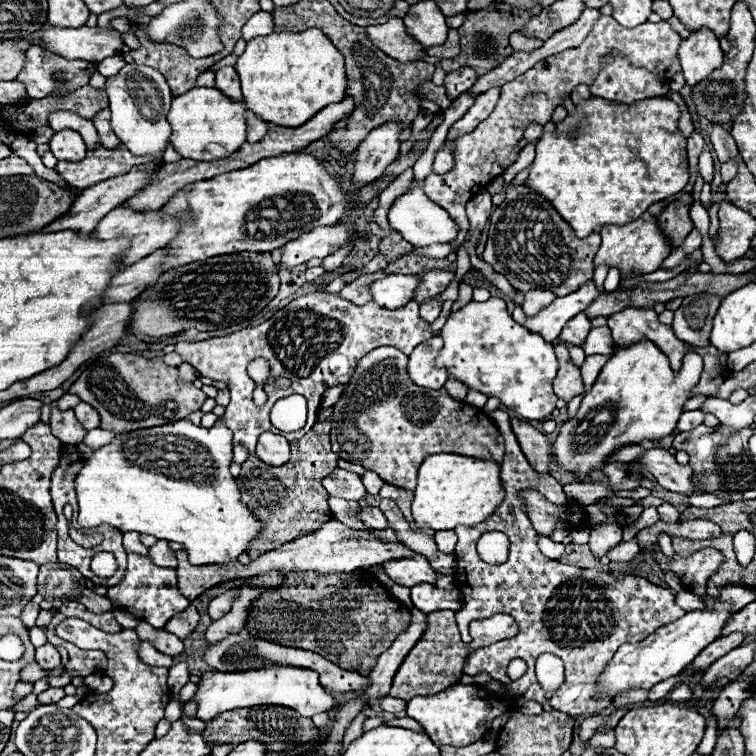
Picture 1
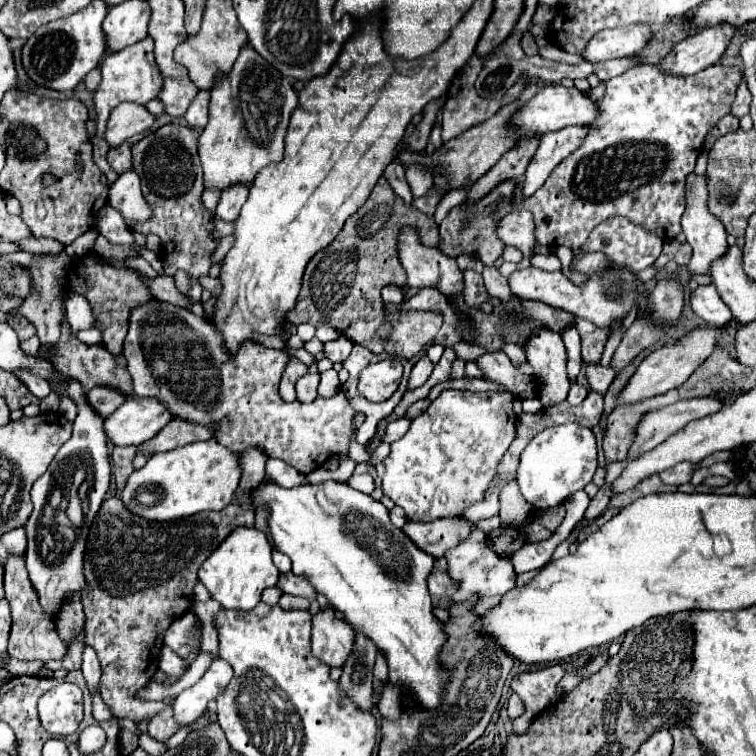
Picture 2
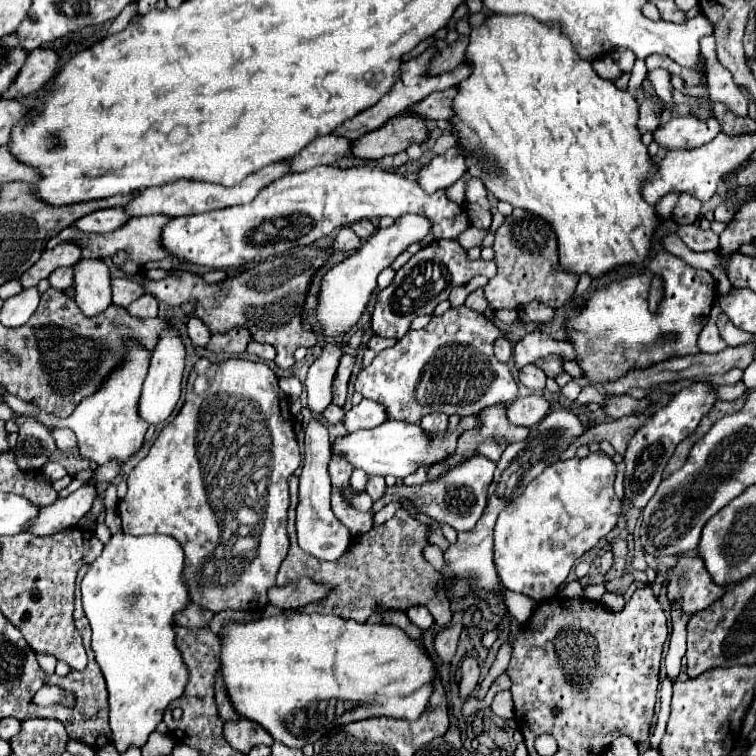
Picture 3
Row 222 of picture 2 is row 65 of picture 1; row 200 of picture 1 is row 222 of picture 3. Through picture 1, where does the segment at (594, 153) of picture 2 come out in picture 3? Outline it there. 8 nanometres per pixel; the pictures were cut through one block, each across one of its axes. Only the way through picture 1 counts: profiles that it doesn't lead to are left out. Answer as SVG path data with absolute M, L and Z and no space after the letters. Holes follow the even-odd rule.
M318 166L314 170L306 170L302 174L286 174L284 178L278 178L278 182L270 182L270 186L264 186L258 196L240 206L230 206L206 214L192 214L186 218L174 218L164 226L164 232L160 234L160 246L174 258L184 260L188 264L196 266L208 266L208 268L238 268L242 264L258 264L268 260L270 256L284 256L294 248L304 248L314 244L316 240L328 236L334 232L334 228L348 226L358 220L372 220L372 218L400 218L402 214L422 214L428 220L432 220L432 236L436 240L442 238L456 238L462 234L468 224L468 214L458 204L450 202L444 194L444 190L438 190L434 194L426 194L416 180L406 180L400 174L386 172L376 166L352 166L352 168L336 168L336 166Z

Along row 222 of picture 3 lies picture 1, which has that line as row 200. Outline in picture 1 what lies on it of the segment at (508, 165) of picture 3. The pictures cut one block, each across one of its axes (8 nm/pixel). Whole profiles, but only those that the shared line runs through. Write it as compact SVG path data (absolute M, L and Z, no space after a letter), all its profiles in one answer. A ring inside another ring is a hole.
M598 96L580 100L574 104L574 110L556 124L554 132L546 132L538 140L536 160L532 162L526 184L554 204L578 238L586 238L604 224L628 224L640 218L650 204L678 194L688 184L686 138L678 128L680 116L678 104L668 98L646 98L630 106L612 104Z

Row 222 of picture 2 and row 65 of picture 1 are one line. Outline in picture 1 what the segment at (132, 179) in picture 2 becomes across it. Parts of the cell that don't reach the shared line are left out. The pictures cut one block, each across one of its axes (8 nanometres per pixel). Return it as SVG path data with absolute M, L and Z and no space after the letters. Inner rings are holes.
M126 64L116 76L106 80L106 92L110 98L112 110L112 128L120 142L134 156L158 156L164 152L168 138L172 134L170 124L166 122L166 114L170 110L172 94L158 70L148 66Z

